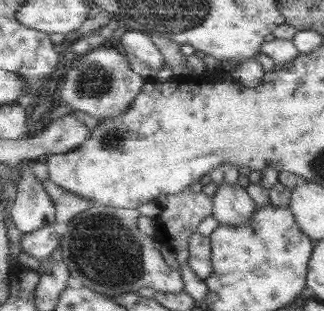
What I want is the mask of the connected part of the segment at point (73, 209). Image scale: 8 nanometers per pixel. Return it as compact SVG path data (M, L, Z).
M50 179L41 182L46 191L52 196L57 207L57 221L60 227L68 223L76 214L89 210L95 204L82 196L74 195L66 188L61 188Z

